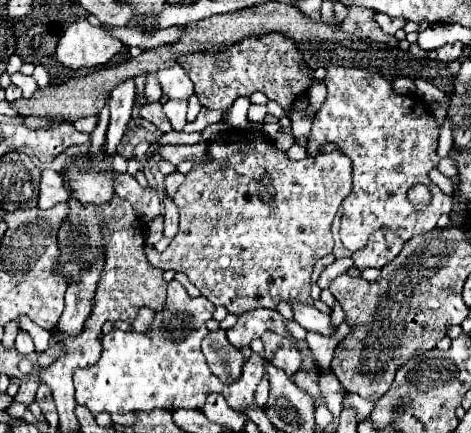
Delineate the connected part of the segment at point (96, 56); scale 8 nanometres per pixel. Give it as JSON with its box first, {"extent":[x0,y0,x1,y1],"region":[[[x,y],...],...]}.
{"extent":[56,19,124,69],"region":[[[86,19],[72,23],[60,37],[56,57],[70,69],[102,67],[124,49],[124,43],[106,29],[90,25]]]}

